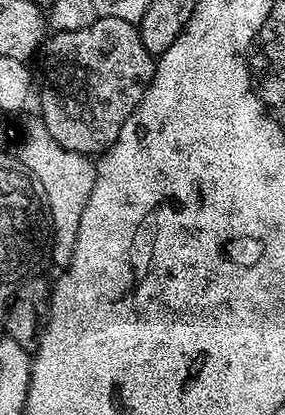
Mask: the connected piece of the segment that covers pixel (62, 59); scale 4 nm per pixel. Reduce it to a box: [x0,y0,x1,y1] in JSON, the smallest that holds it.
[40,17,155,156]

